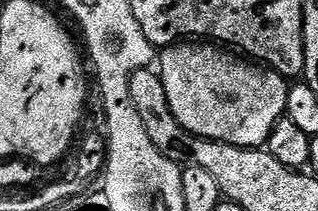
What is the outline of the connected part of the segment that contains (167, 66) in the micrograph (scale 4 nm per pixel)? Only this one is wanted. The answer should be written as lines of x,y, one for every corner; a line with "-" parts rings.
178,43
162,48
159,53
161,82
175,119
187,131
209,141
222,141
241,149
256,149
268,142
275,123
286,116
290,82
268,67
232,55
237,56
213,43

